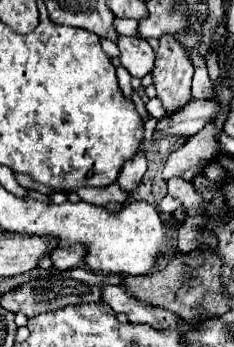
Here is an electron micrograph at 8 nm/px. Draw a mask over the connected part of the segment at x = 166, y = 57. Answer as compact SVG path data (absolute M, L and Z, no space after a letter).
M163 36L159 40L151 78L165 112L177 112L191 100L193 64L175 36Z

